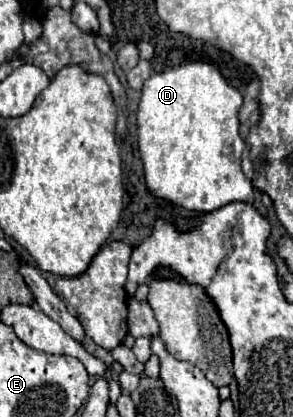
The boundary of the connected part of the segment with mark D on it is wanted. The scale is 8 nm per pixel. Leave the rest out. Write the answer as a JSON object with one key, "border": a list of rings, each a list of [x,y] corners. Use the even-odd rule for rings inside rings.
{"border":[[[187,62],[145,80],[137,110],[137,136],[145,184],[155,198],[193,212],[213,212],[231,202],[253,202],[253,186],[241,172],[245,142],[239,136],[237,112],[243,96],[227,84],[221,72],[207,62]]]}

